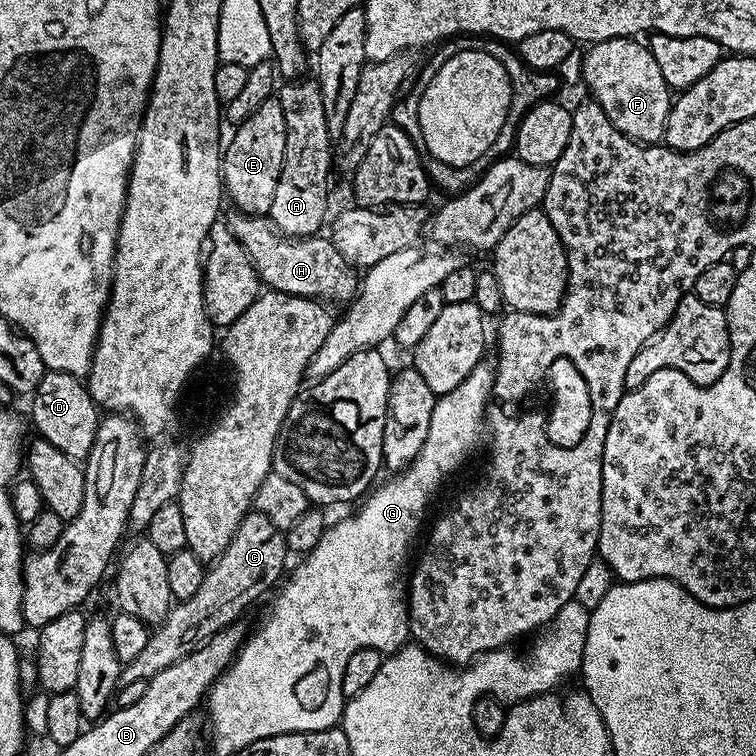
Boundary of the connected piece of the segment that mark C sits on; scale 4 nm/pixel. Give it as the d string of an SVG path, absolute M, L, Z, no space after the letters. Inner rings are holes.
M255 510L247 512L234 538L230 538L230 546L226 546L218 559L207 565L202 586L198 586L194 598L173 603L166 619L155 625L140 655L123 665L121 685L139 680L148 681L172 663L186 658L224 627L239 621L248 604L254 603L267 588L272 590L277 587L278 581L285 575L284 563L288 559L290 553L284 541L284 532L274 526L274 522L266 518L266 514Z

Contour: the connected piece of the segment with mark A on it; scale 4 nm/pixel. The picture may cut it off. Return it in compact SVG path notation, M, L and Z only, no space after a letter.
M293 79L278 92L282 114L286 114L286 150L282 158L282 174L267 217L277 232L289 238L314 236L321 231L324 215L328 212L328 175L334 172L334 154L329 151L332 137L326 130L322 90L315 79L304 79Z

